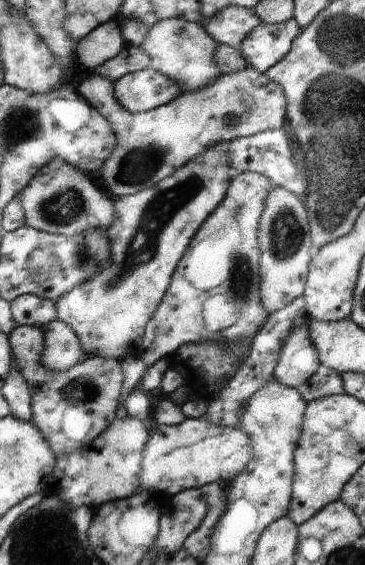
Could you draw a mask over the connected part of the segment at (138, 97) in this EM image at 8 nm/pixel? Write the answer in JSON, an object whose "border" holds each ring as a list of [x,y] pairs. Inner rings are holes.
{"border":[[[155,67],[123,76],[116,81],[119,99],[135,113],[148,112],[183,95],[182,85]]]}

